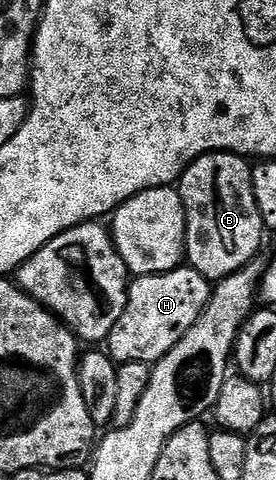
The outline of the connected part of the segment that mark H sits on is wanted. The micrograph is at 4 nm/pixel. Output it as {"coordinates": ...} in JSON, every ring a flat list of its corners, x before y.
{"coordinates":[[190,266,175,268,173,272,135,277,128,285,126,310,122,310,122,318,114,322,114,330,107,338,108,355,117,365,126,362,155,365,157,360,170,354,186,330,198,322,212,296,212,290,213,285,209,280]]}

